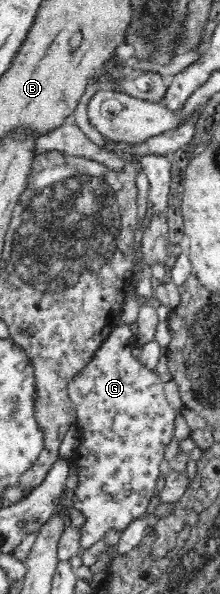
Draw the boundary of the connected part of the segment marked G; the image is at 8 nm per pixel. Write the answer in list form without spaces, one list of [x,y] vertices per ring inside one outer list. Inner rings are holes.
[[[118,325],[96,349],[90,363],[79,371],[68,386],[72,409],[76,412],[76,424],[80,429],[80,446],[75,450],[74,473],[78,475],[78,487],[74,489],[72,502],[67,504],[80,511],[86,521],[80,528],[80,545],[88,549],[110,529],[124,531],[132,521],[146,515],[150,499],[156,491],[160,477],[160,462],[164,449],[174,438],[174,421],[178,411],[168,403],[164,385],[157,372],[147,369],[131,352],[125,340],[133,337],[130,325]]]

